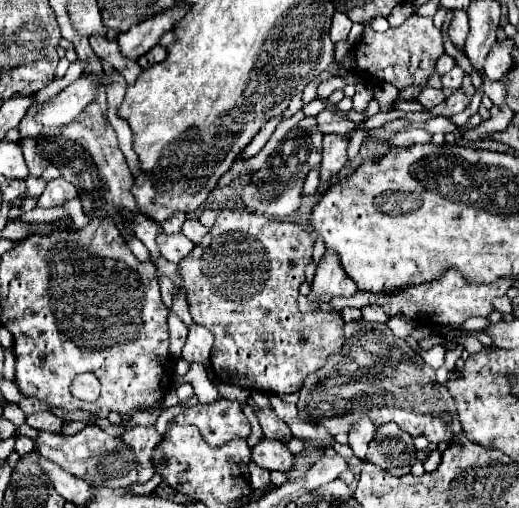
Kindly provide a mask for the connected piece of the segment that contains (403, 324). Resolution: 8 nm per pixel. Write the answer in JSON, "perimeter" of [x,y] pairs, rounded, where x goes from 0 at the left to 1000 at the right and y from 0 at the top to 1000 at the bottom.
{"perimeter":[[[763,622],[763,626],[751,626],[748,634],[744,634],[744,642],[759,654],[759,661],[767,661],[767,665],[782,665],[782,661],[790,661],[790,654],[794,654],[794,634],[786,630],[786,626],[775,626],[775,622]]]}

